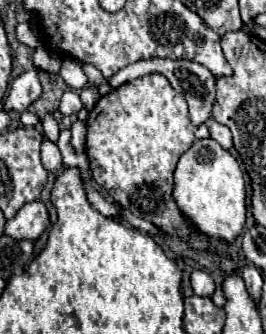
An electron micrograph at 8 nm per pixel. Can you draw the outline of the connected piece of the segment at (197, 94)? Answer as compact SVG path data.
M168 58L140 60L140 62L134 62L132 66L126 66L124 70L120 70L120 74L114 74L110 80L104 80L102 74L100 74L94 66L84 66L84 64L82 64L82 68L84 68L84 72L86 72L86 76L88 76L88 80L90 80L92 84L108 82L112 88L118 88L118 86L122 86L122 84L134 80L134 78L146 76L146 74L150 74L150 72L160 72L160 74L164 74L164 76L170 80L170 84L172 84L174 90L180 90L180 92L186 96L188 108L190 108L190 122L192 122L194 126L200 126L200 124L204 124L204 122L210 118L212 102L214 102L214 98L216 98L216 88L214 88L216 78L214 78L214 74L212 74L206 66L202 66L202 64L198 64L198 62L192 62L192 60L168 60Z

